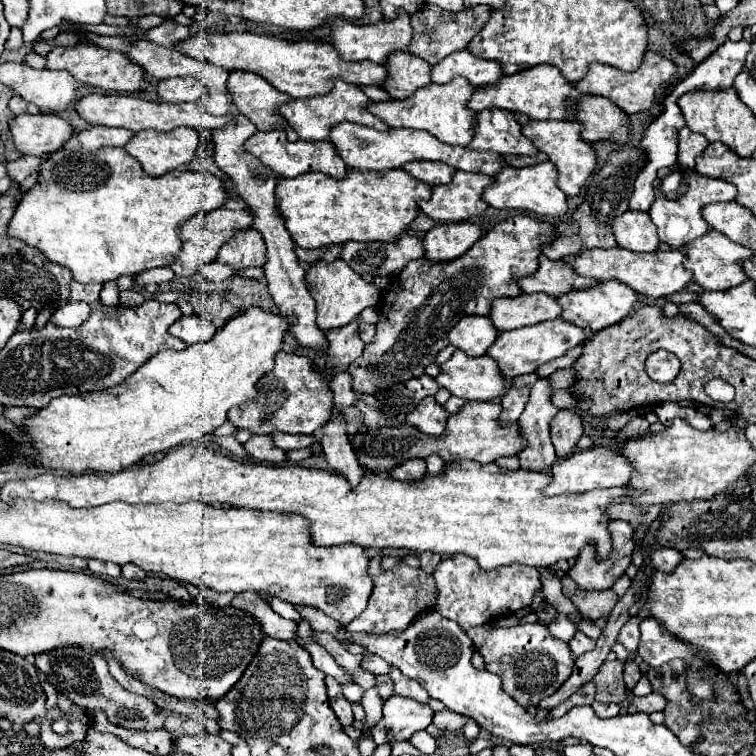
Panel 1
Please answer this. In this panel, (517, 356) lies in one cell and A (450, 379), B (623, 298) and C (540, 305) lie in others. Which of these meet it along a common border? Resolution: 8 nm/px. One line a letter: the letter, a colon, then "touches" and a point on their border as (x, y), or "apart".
A: touches (498, 366)
B: touches (574, 324)
C: touches (530, 325)

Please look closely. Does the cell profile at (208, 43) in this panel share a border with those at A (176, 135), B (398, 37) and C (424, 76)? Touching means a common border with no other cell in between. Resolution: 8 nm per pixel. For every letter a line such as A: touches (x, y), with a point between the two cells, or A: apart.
A: apart
B: touches (352, 60)
C: touches (386, 76)

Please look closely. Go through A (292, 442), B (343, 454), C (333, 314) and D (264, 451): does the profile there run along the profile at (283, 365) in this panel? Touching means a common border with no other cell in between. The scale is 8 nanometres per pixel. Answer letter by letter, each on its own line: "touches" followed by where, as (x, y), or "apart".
A: touches (291, 433)
B: touches (327, 421)
C: apart
D: touches (261, 434)

